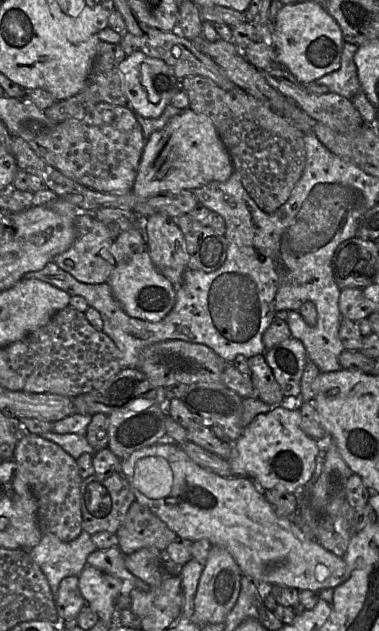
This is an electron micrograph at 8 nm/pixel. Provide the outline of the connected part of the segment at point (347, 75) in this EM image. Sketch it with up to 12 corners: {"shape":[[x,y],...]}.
{"shape":[[344,43],[339,69],[313,83],[351,100],[361,91],[357,45]]}

